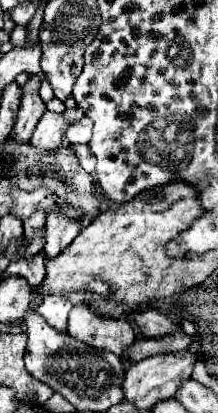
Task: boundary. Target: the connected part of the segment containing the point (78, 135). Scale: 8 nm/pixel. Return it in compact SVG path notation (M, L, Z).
M89 117L81 119L79 123L75 123L71 129L67 129L67 139L69 143L89 143L91 141L91 129L93 129L93 123Z

